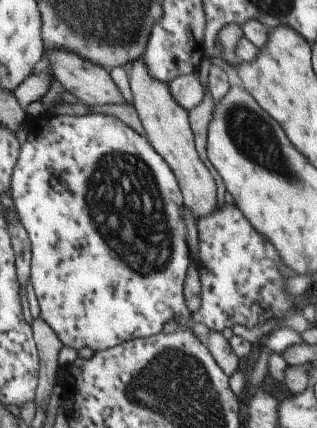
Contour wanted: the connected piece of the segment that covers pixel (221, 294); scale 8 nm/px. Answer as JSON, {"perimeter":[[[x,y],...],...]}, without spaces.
{"perimeter":[[[224,202],[222,206],[216,205],[210,214],[202,216],[202,218],[198,218],[195,223],[198,237],[198,255],[194,264],[200,280],[200,308],[198,308],[198,312],[190,313],[190,320],[193,322],[200,322],[200,324],[204,324],[206,328],[209,328],[210,331],[220,334],[224,328],[231,329],[232,326],[236,324],[252,328],[253,326],[261,324],[267,320],[275,319],[276,317],[274,317],[274,314],[276,314],[276,312],[288,311],[294,307],[294,298],[292,298],[292,296],[288,296],[288,294],[284,292],[284,280],[286,280],[286,274],[291,273],[285,270],[284,264],[282,264],[282,260],[280,260],[280,256],[278,256],[278,252],[276,252],[276,248],[274,248],[272,244],[264,238],[264,236],[260,236],[258,232],[254,232],[254,230],[252,230],[252,226],[250,226],[248,220],[242,216],[242,212],[237,210],[233,203],[227,204]]]}

